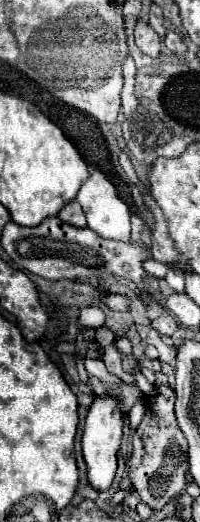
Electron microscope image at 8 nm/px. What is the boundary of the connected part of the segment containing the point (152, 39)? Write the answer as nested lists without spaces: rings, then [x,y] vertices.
[[[144,20],[136,22],[136,26],[134,26],[134,38],[136,38],[136,46],[144,54],[148,54],[152,58],[158,58],[162,42],[160,42],[160,36],[148,26],[148,22],[144,22]]]

